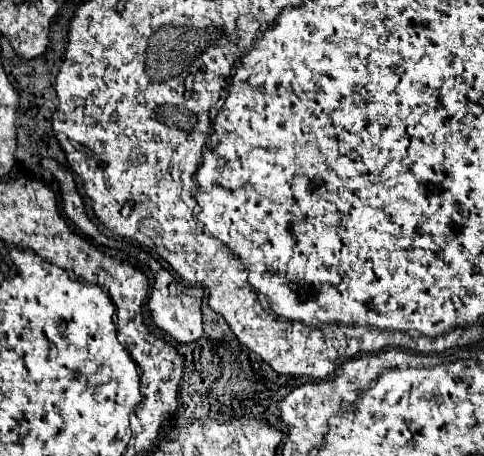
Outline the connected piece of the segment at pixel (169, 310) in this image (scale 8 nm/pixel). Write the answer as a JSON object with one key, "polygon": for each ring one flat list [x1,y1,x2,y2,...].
{"polygon":[[142,253,142,263,148,265,152,269,154,275,154,289,150,295,150,319,152,319,152,327,160,329,162,333,166,333,168,337,172,337,178,343,194,343,202,337,202,297,204,297,204,289,200,287,190,287,190,303,184,303,184,299,188,301,188,295,184,297,184,287,180,287,180,283,176,283,176,279,160,265,156,263,152,257,148,257,146,253]]}

